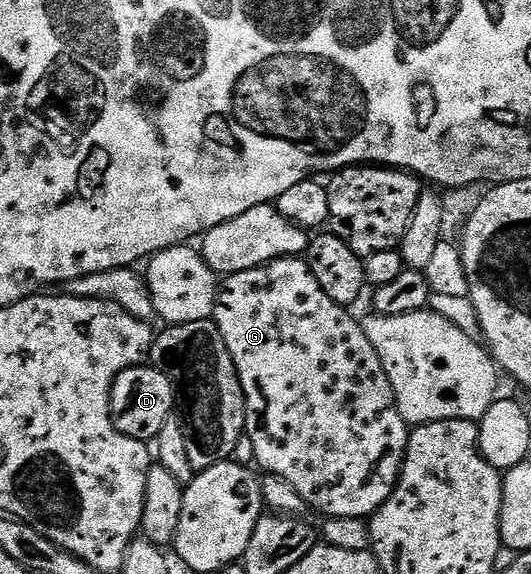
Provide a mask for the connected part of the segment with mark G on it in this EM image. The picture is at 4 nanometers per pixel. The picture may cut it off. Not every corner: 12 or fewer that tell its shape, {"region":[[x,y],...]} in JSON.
{"region":[[303,257],[227,275],[214,321],[252,458],[371,519],[410,427]]}

